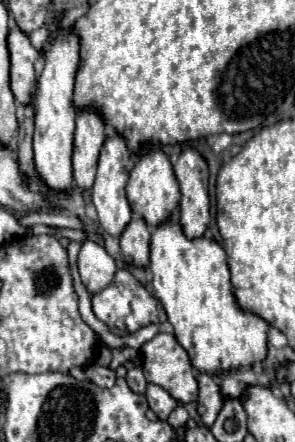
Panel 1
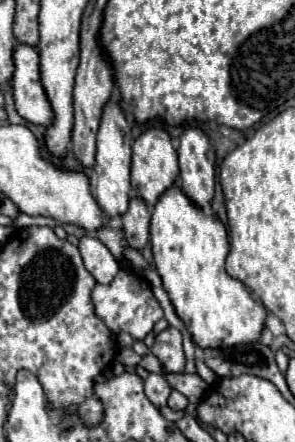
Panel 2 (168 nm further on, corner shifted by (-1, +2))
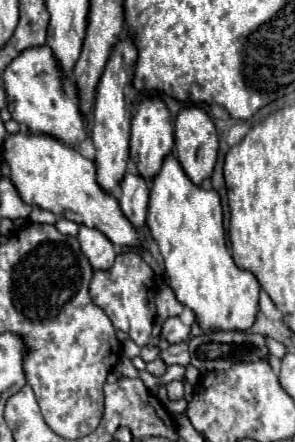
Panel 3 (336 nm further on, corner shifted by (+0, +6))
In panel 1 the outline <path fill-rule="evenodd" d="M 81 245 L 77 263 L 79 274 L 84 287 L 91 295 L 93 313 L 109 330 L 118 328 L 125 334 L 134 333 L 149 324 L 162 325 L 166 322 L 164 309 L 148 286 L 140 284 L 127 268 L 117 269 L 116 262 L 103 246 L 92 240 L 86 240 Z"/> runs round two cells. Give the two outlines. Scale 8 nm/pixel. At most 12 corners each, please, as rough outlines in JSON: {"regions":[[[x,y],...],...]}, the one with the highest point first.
{"regions":[[[86,240],[78,270],[90,295],[102,292],[117,271],[103,246]],[[127,268],[91,295],[109,330],[134,333],[167,320],[148,286]]]}

